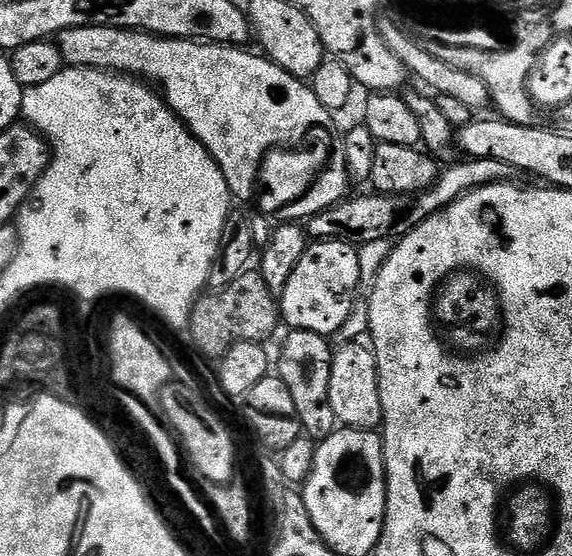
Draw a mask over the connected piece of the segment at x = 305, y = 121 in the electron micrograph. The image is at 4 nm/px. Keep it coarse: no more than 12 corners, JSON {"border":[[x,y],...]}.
{"border":[[80,26],[69,67],[156,86],[235,201],[332,113],[242,46]]}

